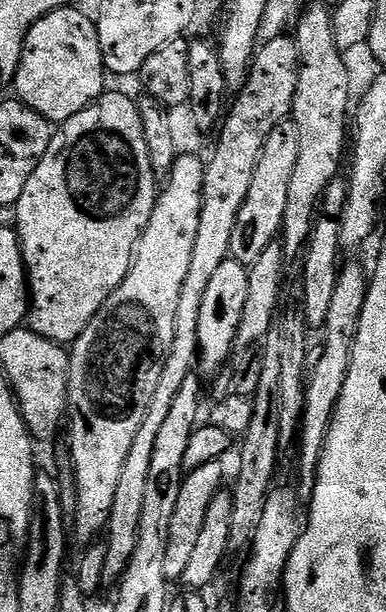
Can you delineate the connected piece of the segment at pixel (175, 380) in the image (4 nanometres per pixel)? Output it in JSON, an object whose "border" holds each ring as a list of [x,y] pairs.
{"border":[[[284,35],[262,44],[254,52],[249,63],[249,73],[245,76],[245,86],[236,90],[234,99],[228,106],[216,134],[217,146],[213,154],[207,157],[205,178],[203,179],[203,199],[199,211],[199,232],[195,235],[195,251],[191,251],[191,267],[187,270],[187,279],[183,279],[183,291],[179,291],[179,307],[175,310],[175,340],[171,343],[171,351],[163,363],[163,371],[159,374],[159,383],[155,387],[155,395],[151,395],[151,404],[147,406],[147,415],[143,415],[143,424],[135,435],[135,443],[131,443],[131,451],[127,451],[127,460],[123,462],[123,471],[119,474],[119,484],[115,491],[115,503],[111,507],[111,519],[107,526],[107,559],[103,563],[103,581],[117,583],[125,576],[131,555],[135,555],[137,536],[139,535],[139,515],[143,515],[143,498],[151,454],[155,452],[155,439],[163,428],[167,414],[171,412],[171,403],[179,396],[183,382],[194,376],[199,365],[198,358],[198,322],[199,307],[202,306],[203,295],[209,286],[218,266],[230,258],[231,231],[235,231],[235,219],[239,219],[239,211],[247,199],[247,191],[251,191],[251,179],[255,179],[255,167],[259,167],[259,155],[263,155],[263,143],[267,143],[267,135],[279,127],[293,112],[293,100],[299,83],[299,51],[297,42],[292,36]]]}

